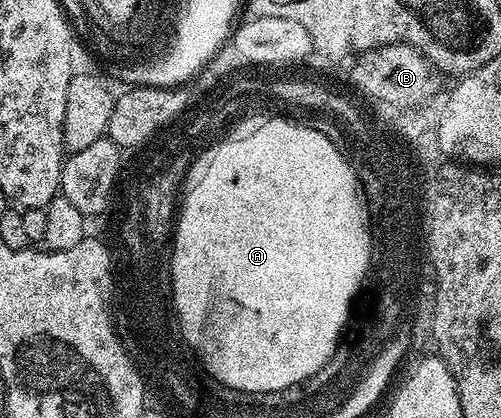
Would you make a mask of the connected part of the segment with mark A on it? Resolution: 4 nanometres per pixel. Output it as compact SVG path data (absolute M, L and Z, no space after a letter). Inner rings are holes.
M273 123L266 125L261 131L255 132L248 140L242 143L225 144L221 148L216 148L212 152L202 156L194 172L190 176L190 192L187 196L186 212L182 219L181 236L178 236L177 255L174 260L175 292L177 293L178 308L182 316L182 323L185 325L186 334L183 339L189 345L194 356L200 361L201 367L219 385L233 388L238 392L270 392L284 390L309 375L315 374L328 362L330 348L334 348L334 336L338 336L338 324L342 324L342 316L346 316L346 300L350 300L350 292L358 288L358 280L362 280L362 268L366 268L366 216L362 216L362 204L358 204L358 192L354 192L354 176L350 176L350 168L338 160L338 152L330 148L323 135L309 132L302 128L291 127L288 124Z

